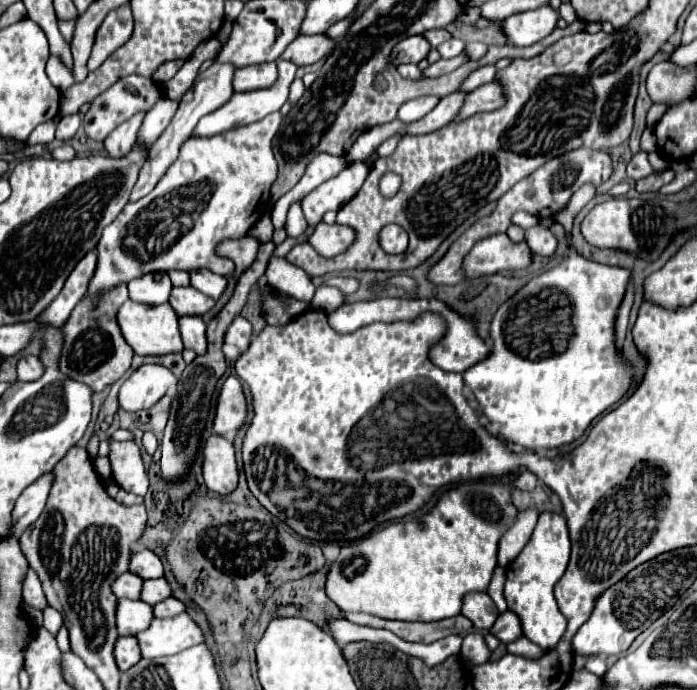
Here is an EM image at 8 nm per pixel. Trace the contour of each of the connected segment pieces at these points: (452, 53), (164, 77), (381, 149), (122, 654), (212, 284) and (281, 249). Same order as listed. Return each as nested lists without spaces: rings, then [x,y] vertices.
[[[450,39],[450,41],[446,41],[446,43],[442,43],[442,45],[438,47],[438,53],[440,53],[444,59],[456,57],[456,55],[460,55],[462,51],[464,51],[464,41],[460,41],[460,39]]]
[[[176,59],[176,61],[164,61],[154,73],[152,73],[152,81],[156,81],[156,83],[166,83],[166,81],[170,81],[176,73],[178,73],[178,69],[184,65],[184,59]]]
[[[396,135],[384,141],[377,149],[378,155],[380,157],[391,155],[395,151],[401,138],[402,135]]]
[[[120,637],[114,647],[114,657],[120,671],[128,671],[132,665],[136,665],[142,659],[136,637]]]
[[[196,269],[190,273],[190,285],[196,287],[198,291],[202,291],[204,295],[212,297],[214,301],[218,301],[222,297],[222,293],[226,291],[228,279],[222,275],[216,275],[208,269]]]
[[[308,226],[308,229],[306,230],[306,233],[304,233],[304,235],[298,237],[298,238],[292,238],[292,237],[287,237],[286,240],[276,246],[274,252],[273,252],[273,256],[277,256],[277,257],[285,257],[288,253],[288,251],[290,251],[290,249],[298,244],[298,243],[304,243],[308,241],[308,238],[310,237],[310,235],[313,233],[315,227],[310,227]]]

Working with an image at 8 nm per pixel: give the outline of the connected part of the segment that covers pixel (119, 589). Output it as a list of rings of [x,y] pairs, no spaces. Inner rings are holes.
[[[124,573],[120,575],[114,585],[112,585],[112,591],[116,597],[126,597],[126,599],[140,599],[140,589],[142,589],[142,579],[136,577],[136,573]]]

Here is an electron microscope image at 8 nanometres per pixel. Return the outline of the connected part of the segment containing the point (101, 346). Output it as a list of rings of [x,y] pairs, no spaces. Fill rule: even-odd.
[[[120,285],[114,291],[102,295],[98,309],[92,309],[86,299],[82,299],[76,305],[70,319],[64,325],[66,343],[60,357],[60,371],[64,375],[86,383],[88,387],[92,387],[92,391],[102,391],[114,381],[118,381],[130,369],[134,351],[124,341],[120,333],[120,325],[116,321],[116,313],[126,299],[128,299],[128,289],[126,285]]]

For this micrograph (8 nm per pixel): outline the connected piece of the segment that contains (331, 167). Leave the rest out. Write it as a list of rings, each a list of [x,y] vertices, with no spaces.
[[[318,153],[318,155],[310,161],[310,165],[306,167],[306,173],[304,173],[304,177],[298,181],[298,185],[276,201],[276,205],[274,205],[274,209],[272,209],[272,221],[278,219],[278,211],[288,211],[292,203],[302,201],[312,189],[316,189],[316,187],[322,185],[324,181],[336,177],[336,173],[344,171],[348,163],[350,163],[350,161],[348,161],[344,155],[332,157],[330,153]]]

